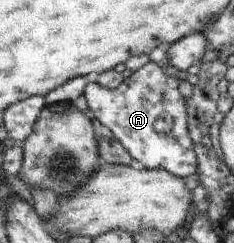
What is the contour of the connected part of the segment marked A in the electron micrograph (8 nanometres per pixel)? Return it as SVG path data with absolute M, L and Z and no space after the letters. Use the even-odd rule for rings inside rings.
M149 62L127 78L118 89L107 88L92 80L84 89L84 95L88 99L91 115L113 132L116 139L125 145L135 160L143 163L148 169L166 170L185 178L198 171L198 159L195 159L196 147L189 133L189 111L185 107L185 99L179 87L181 80L167 75L161 65Z

